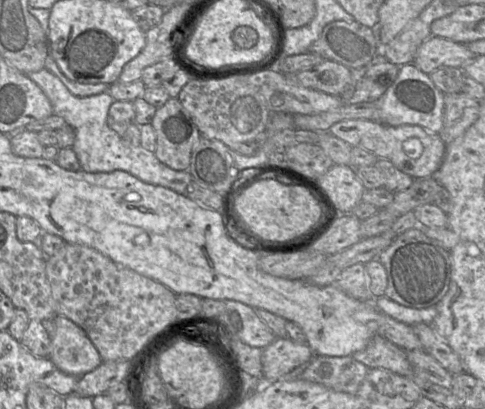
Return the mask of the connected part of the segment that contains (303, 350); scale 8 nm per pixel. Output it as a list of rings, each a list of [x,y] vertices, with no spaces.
[[[276,338],[262,350],[263,378],[277,381],[300,365],[306,365],[314,353],[307,343],[297,343],[292,339]]]

